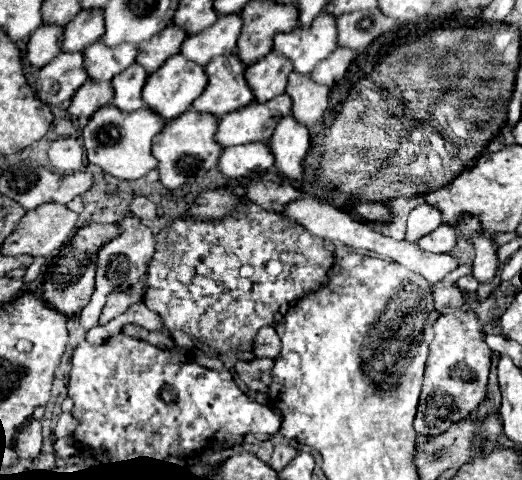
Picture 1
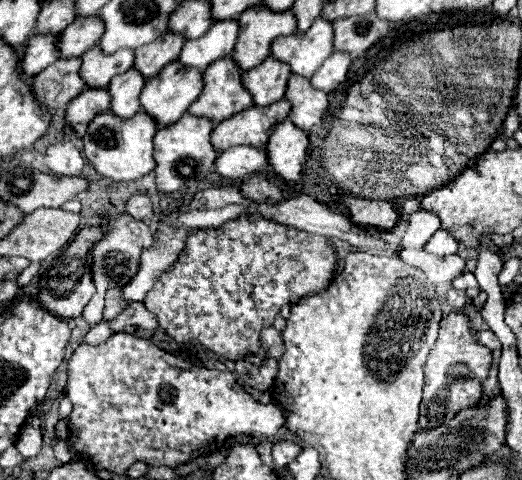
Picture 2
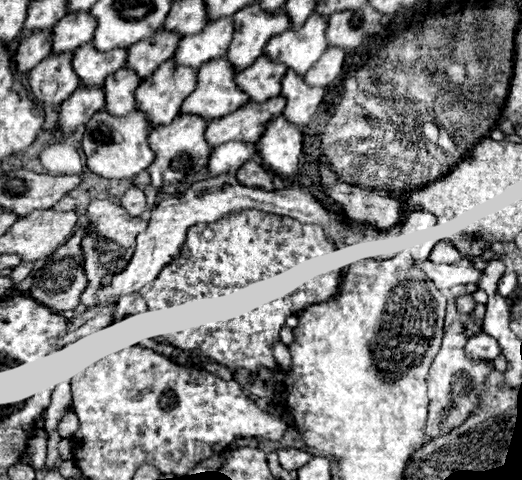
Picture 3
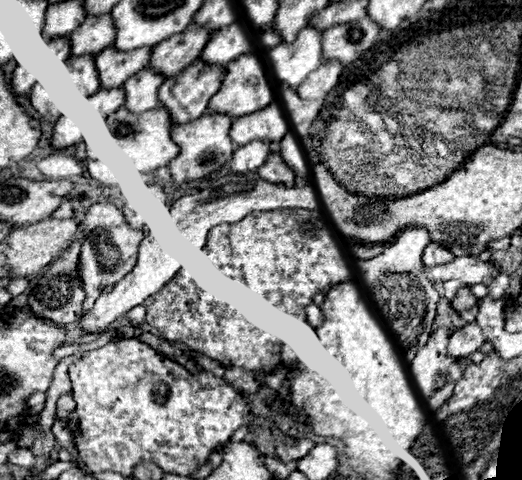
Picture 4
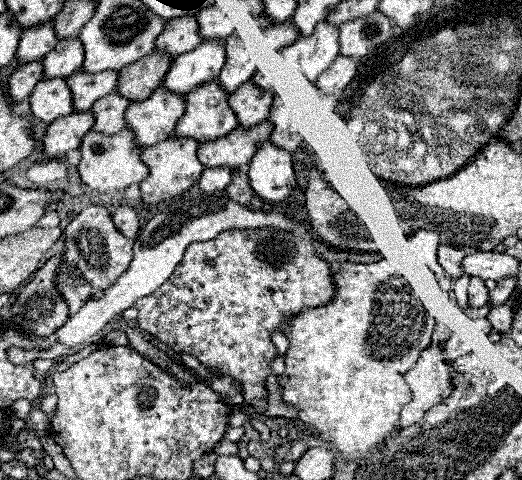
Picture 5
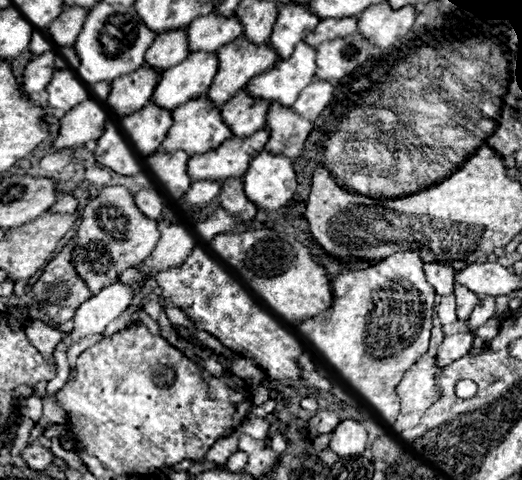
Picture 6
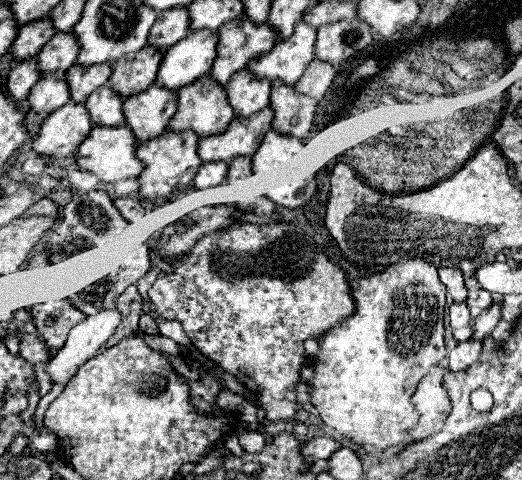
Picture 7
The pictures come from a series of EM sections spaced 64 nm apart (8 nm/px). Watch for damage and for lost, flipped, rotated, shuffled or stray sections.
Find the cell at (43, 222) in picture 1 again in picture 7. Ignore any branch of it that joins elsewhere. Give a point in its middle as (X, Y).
(3, 250)

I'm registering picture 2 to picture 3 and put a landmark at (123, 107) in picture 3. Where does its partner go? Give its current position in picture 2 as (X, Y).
(126, 114)

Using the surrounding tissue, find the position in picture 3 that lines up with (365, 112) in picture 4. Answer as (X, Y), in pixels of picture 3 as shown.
(366, 102)

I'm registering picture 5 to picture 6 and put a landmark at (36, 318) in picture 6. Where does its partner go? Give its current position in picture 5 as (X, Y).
(13, 338)

